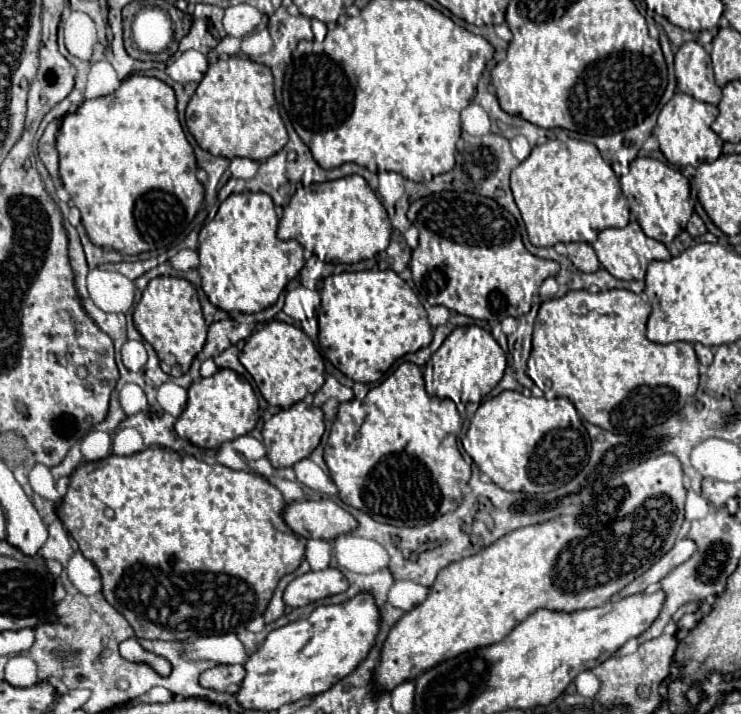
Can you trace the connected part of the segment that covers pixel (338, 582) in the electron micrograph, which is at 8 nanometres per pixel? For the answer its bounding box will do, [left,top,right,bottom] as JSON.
[283,567,349,607]

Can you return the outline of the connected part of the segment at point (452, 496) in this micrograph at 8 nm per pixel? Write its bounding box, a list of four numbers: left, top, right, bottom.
[325,361,471,527]

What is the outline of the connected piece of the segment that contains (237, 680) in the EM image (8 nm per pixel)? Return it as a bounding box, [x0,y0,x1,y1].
[199,665,245,691]

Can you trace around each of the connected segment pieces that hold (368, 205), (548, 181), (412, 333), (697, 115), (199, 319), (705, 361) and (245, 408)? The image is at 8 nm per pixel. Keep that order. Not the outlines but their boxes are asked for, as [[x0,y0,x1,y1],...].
[[277,175,391,263],[510,139,629,247],[318,269,433,383],[653,93,723,167],[133,277,208,377],[695,343,713,365],[175,369,259,447]]

